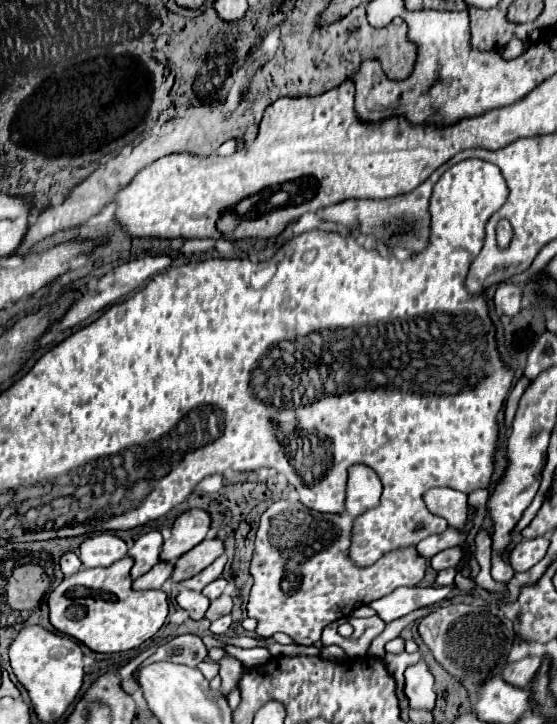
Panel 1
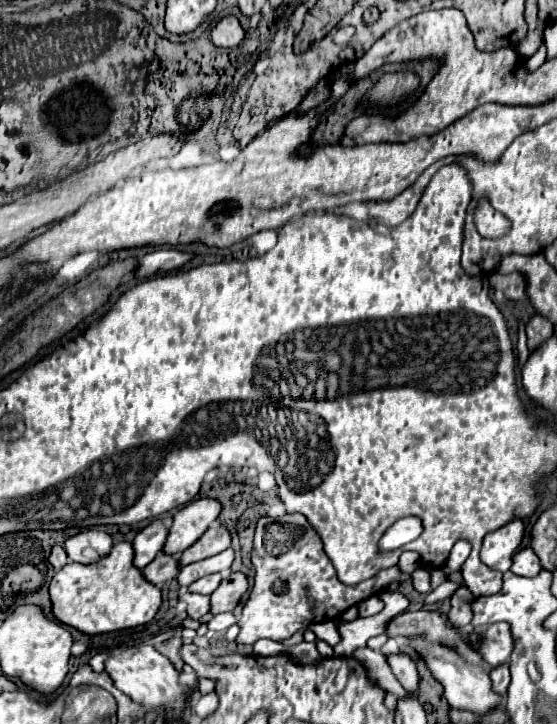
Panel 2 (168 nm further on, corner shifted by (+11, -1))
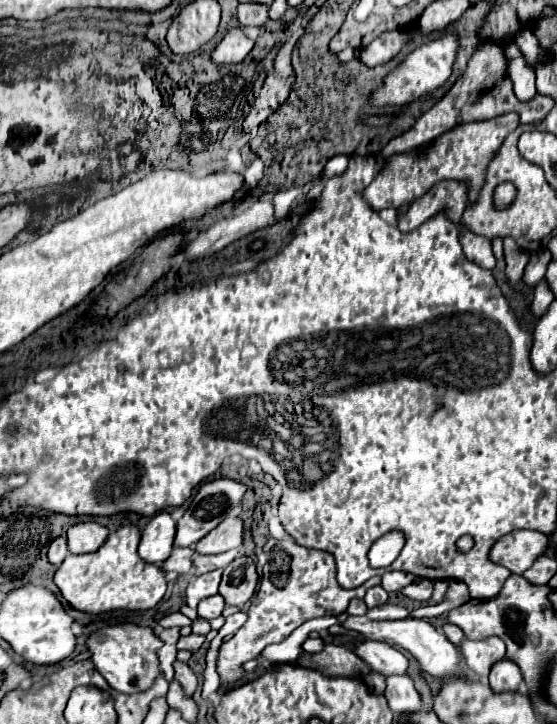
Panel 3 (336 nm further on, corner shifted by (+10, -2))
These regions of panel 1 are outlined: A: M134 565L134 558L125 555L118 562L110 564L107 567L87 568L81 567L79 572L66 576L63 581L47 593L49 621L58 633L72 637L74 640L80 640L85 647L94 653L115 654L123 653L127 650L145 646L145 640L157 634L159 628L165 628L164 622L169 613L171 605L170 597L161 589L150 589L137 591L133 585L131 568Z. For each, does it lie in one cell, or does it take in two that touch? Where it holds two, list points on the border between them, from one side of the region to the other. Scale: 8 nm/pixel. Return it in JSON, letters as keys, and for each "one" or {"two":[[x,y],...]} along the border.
{"A":"one"}

